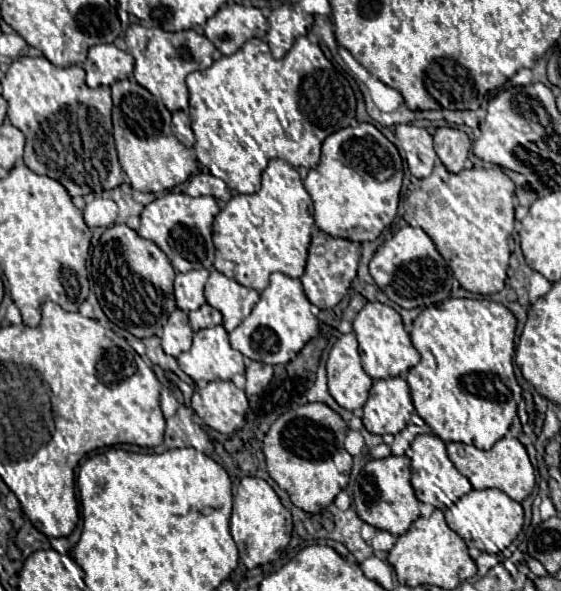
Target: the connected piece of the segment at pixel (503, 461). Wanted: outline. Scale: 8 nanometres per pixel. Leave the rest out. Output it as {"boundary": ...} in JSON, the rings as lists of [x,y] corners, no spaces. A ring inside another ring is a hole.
{"boundary":[[[502,437],[488,451],[482,451],[482,449],[478,449],[474,445],[466,445],[466,443],[448,443],[446,449],[448,449],[448,457],[454,463],[454,467],[464,477],[468,477],[468,481],[472,483],[474,489],[496,487],[518,503],[524,501],[534,489],[534,467],[528,459],[528,453],[526,453],[524,445],[514,437]]]}

